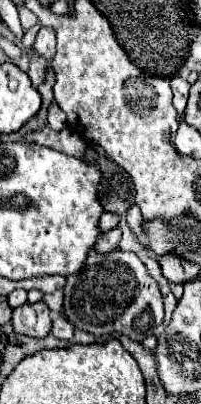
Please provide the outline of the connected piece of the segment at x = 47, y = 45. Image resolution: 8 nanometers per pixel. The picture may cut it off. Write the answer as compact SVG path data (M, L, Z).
M41 27L39 35L37 35L37 41L35 41L35 45L33 45L33 51L35 51L39 57L51 61L53 55L55 55L55 31L49 29L49 27Z

